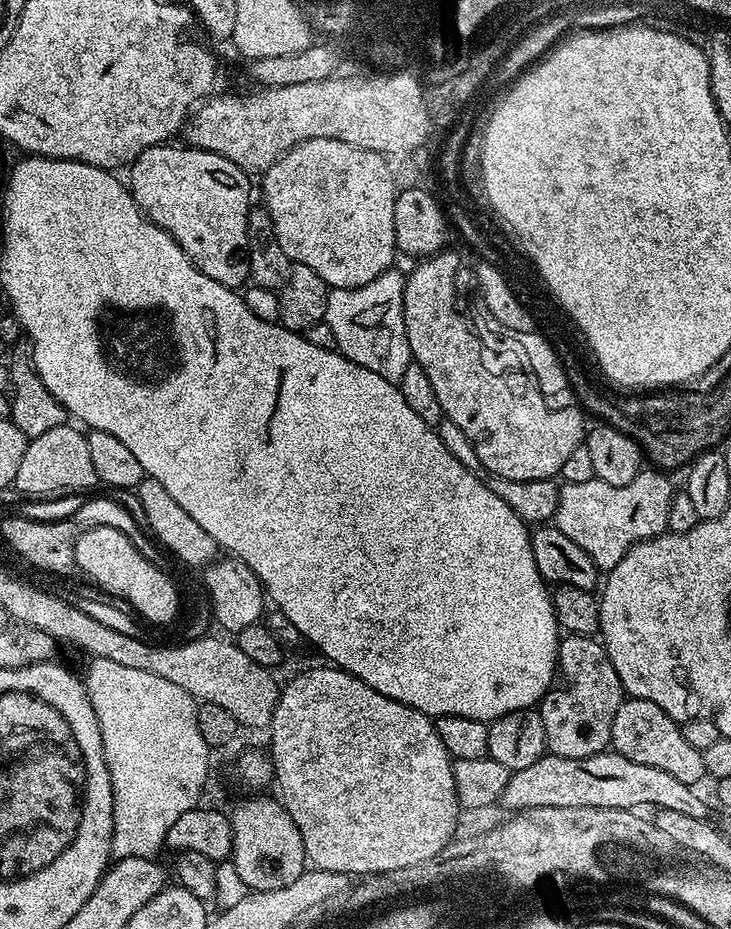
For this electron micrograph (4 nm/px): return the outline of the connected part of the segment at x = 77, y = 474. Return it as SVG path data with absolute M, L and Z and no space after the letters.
M71 423L54 426L54 430L46 430L46 434L29 439L14 481L14 488L22 495L52 496L55 492L80 492L83 488L97 487L94 462L90 462L88 437L83 431L79 432L79 427L72 427Z

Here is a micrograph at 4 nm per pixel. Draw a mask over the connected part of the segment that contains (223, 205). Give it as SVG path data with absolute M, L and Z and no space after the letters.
M165 142L156 144L153 148L147 148L142 154L138 154L138 158L130 165L130 173L132 172L132 184L130 180L130 191L134 202L140 207L141 212L150 222L154 222L159 228L165 228L171 236L178 242L178 246L182 246L182 250L192 260L192 264L198 270L202 270L202 274L206 274L210 278L214 278L214 282L222 282L222 286L227 288L239 289L241 286L249 283L248 275L248 213L250 211L250 203L248 204L248 180L249 173L242 171L238 166L234 166L234 162L230 162L230 158L222 158L213 152L207 152L201 148L191 146L183 146L184 148L171 148L171 143Z

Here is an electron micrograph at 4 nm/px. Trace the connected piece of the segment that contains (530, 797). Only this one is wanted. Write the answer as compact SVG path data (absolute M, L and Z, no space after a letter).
M605 750L590 758L562 758L551 754L544 755L534 766L526 766L526 770L518 770L508 777L506 790L500 795L499 803L512 808L513 813L524 811L526 808L541 808L542 806L610 806L611 808L643 809L643 804L653 804L653 809L674 810L687 814L690 818L709 819L708 804L696 793L697 789L691 784L678 782L666 770L654 770L654 766L642 766L638 762L630 762L622 754L614 750Z

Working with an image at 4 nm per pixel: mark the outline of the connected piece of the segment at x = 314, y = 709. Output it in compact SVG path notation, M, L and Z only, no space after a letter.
M324 667L328 668L312 668L309 672L300 672L288 685L285 683L281 687L278 706L274 710L270 725L270 733L272 732L270 759L274 773L274 788L280 791L278 793L280 803L290 814L290 818L294 818L294 826L298 826L298 834L302 834L302 846L307 863L313 869L337 872L349 878L367 878L377 872L398 870L434 859L447 844L453 843L457 835L455 834L456 819L462 815L456 797L453 759L448 755L446 746L442 746L442 738L438 738L435 723L424 713L378 694L378 690L366 686L366 682L352 676L343 668Z

